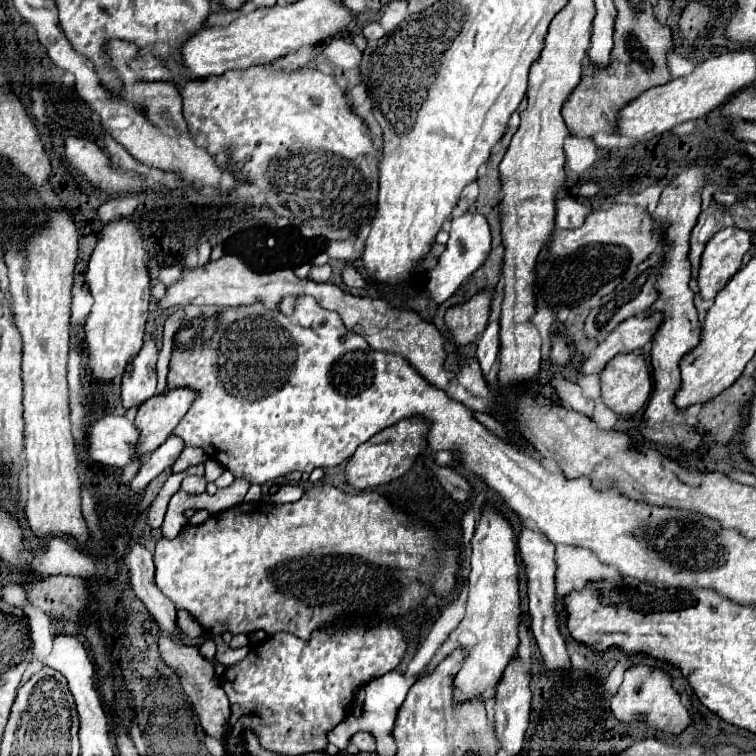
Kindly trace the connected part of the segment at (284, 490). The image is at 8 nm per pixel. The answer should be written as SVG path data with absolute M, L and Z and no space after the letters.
M286 483L286 485L282 485L282 487L280 487L280 491L278 491L278 493L267 493L262 497L262 500L265 503L278 505L298 501L302 495L304 495L304 489L302 489L298 483Z

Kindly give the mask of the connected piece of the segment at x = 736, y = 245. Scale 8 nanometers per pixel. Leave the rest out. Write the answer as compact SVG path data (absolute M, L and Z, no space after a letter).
M736 225L724 227L708 241L698 273L698 293L702 299L716 297L716 293L740 269L742 257L748 249L750 233Z

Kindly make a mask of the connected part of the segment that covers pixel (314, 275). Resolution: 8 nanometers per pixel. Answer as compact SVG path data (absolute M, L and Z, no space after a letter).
M322 265L322 267L312 267L312 273L310 273L310 279L318 281L318 283L324 283L328 281L332 275L332 267L330 265Z

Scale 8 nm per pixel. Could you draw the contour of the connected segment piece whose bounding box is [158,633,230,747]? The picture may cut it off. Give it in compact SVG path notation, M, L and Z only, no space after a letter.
M160 635L160 641L158 641L158 647L160 647L160 655L162 659L178 673L180 681L182 681L182 687L186 691L186 695L192 699L192 705L200 717L200 725L202 729L206 731L208 737L216 739L222 747L226 747L226 723L228 723L228 715L230 715L230 701L228 701L228 695L224 693L224 689L220 687L220 683L216 681L214 677L214 667L210 661L206 661L200 653L198 653L198 647L186 647L174 639L170 639L168 635Z

